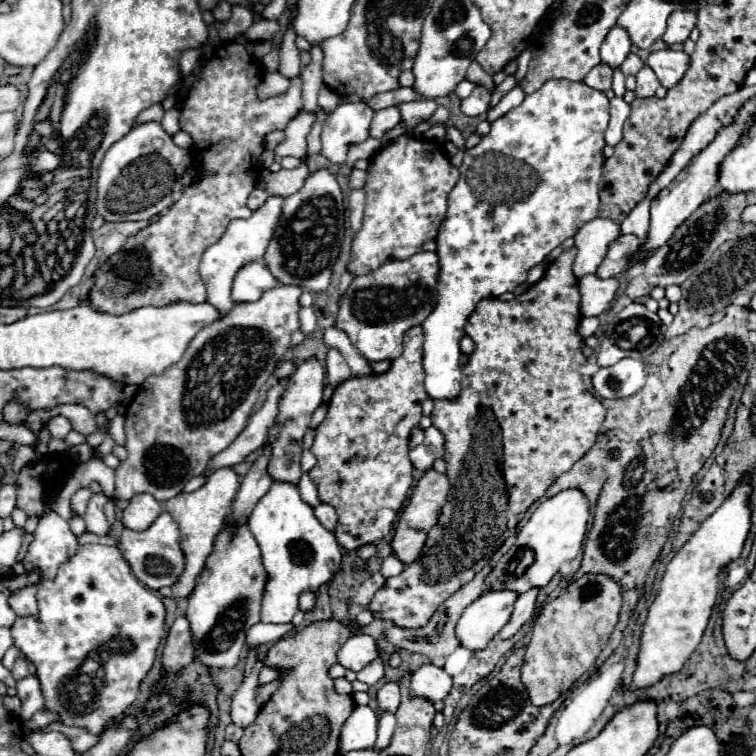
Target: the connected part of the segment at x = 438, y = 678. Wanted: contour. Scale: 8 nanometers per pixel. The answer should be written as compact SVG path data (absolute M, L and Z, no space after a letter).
M428 663L412 673L410 689L412 695L422 695L430 701L442 701L452 689L452 677L444 669Z

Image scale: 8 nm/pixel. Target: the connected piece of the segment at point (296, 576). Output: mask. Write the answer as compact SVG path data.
M273 481L270 491L254 507L248 525L262 549L264 569L268 571L262 623L288 623L298 611L300 595L316 593L340 571L342 547L334 533L314 517L312 507L302 501L298 489L282 482Z

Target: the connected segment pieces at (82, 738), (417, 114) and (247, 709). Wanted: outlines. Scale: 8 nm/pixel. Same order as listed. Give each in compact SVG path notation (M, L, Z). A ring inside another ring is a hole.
M50 723L50 725L46 725L46 727L40 729L40 731L42 731L42 733L46 733L46 731L60 731L60 733L64 733L64 735L70 739L72 749L74 749L76 753L84 753L86 749L94 747L94 745L98 743L98 739L100 739L100 737L94 737L94 735L86 733L86 729L64 727L64 725L60 725L60 723Z
M422 99L422 101L412 101L412 103L402 103L402 105L398 105L401 114L401 123L382 138L382 146L400 135L411 135L418 123L424 121L424 119L428 119L428 117L436 111L436 107L438 107L438 105L436 105L436 101L432 101L432 99Z
M258 659L252 673L250 673L250 677L246 677L246 681L240 685L240 689L234 695L232 721L238 727L248 727L256 719L256 715L260 711L260 707L254 701L254 689L258 687L258 673L260 673L262 667L264 667L264 661Z

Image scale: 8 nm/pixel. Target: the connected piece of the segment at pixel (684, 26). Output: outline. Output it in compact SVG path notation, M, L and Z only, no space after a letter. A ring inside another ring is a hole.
M678 11L672 13L668 17L668 27L662 35L662 41L666 45L674 45L674 43L684 43L692 31L692 27L696 25L696 13L690 11Z

